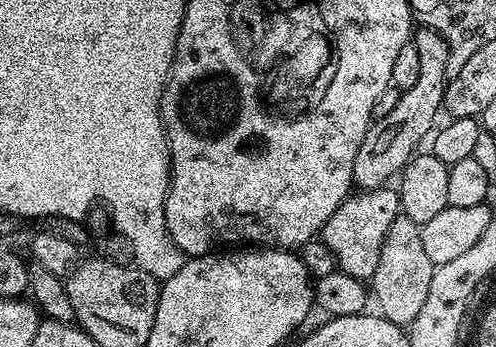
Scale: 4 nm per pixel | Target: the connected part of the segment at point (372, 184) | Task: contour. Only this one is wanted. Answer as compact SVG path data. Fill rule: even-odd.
M419 26L413 32L412 42L420 53L420 74L416 85L412 85L412 89L403 91L400 101L396 101L388 117L380 117L371 122L364 141L356 153L353 186L363 191L374 191L378 187L387 186L414 158L421 148L418 146L421 145L422 138L424 143L439 122L438 115L440 116L442 111L448 78L448 41L439 32Z

